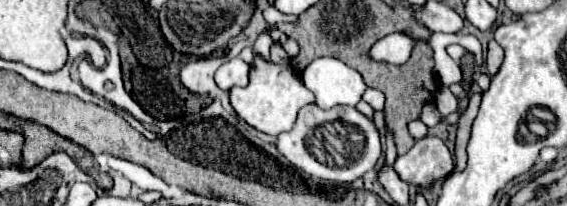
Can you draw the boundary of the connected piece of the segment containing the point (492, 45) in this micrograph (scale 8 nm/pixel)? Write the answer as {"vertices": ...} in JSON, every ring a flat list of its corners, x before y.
{"vertices":[[490,40,488,42,488,52,486,52,486,68,488,68,488,72,490,74,498,72,502,60,504,60,504,50,498,46,498,42]]}

